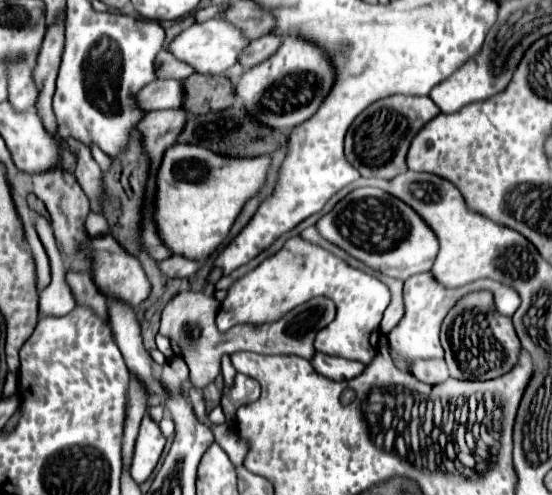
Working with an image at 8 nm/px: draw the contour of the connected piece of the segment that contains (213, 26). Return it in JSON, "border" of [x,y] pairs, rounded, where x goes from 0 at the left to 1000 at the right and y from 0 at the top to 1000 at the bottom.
{"border":[[[377,38],[370,46],[351,46],[348,55],[333,59],[322,75],[315,75],[315,83],[304,91],[304,103],[322,119],[341,127],[355,147],[366,152],[402,152],[413,135],[420,135],[435,111],[435,103],[449,91],[453,83],[446,75],[438,75],[438,67],[402,42],[402,38]]]}

